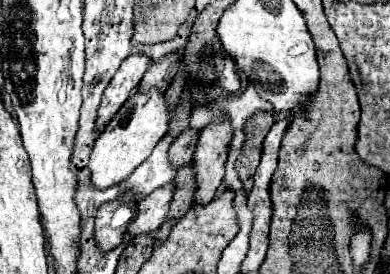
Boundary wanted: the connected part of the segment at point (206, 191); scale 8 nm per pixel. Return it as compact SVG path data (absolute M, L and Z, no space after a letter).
M227 118L211 122L201 130L197 150L193 154L193 170L195 170L195 182L197 182L193 206L209 204L215 198L223 182L227 146L231 142L231 136L233 136L233 130Z

